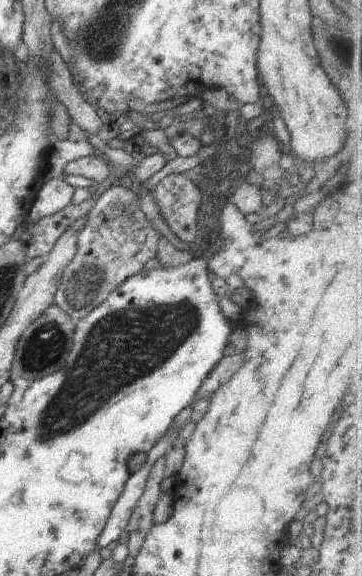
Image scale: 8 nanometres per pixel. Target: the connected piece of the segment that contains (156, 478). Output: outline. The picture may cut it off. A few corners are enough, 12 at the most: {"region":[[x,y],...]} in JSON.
{"region":[[167,454],[152,465],[142,498],[126,525],[129,558],[154,524]]}

